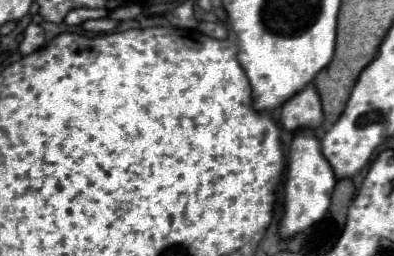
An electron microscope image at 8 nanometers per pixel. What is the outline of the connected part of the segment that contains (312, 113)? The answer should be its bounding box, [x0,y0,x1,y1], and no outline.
[280,85,323,133]

